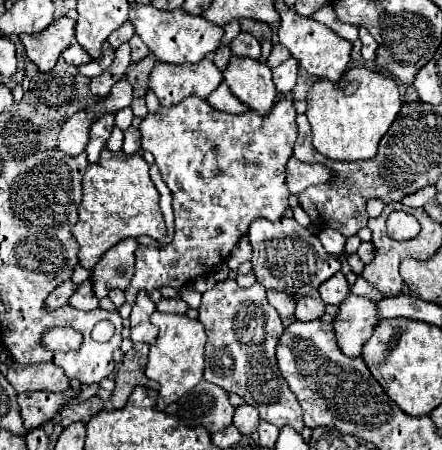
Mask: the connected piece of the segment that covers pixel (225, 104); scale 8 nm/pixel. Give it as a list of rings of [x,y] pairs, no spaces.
[[[225,81],[207,97],[209,105],[213,105],[217,111],[227,111],[227,113],[243,113],[247,111],[249,107],[245,103],[241,103],[237,97],[233,97],[233,93],[229,91],[229,87],[225,85]]]

